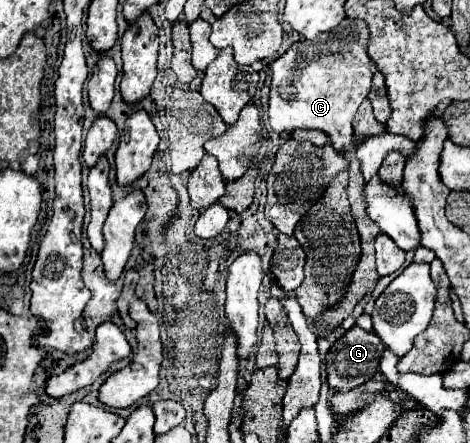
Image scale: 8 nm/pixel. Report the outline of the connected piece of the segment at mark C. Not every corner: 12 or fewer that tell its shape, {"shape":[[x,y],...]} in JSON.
{"shape":[[346,18],[270,64],[274,132],[316,128],[360,158],[366,182],[390,132],[354,144],[372,86],[366,22]]}

